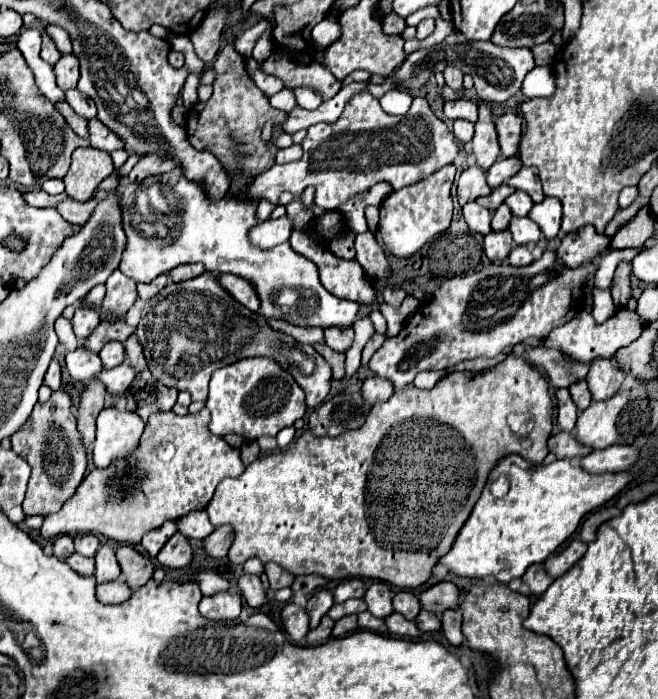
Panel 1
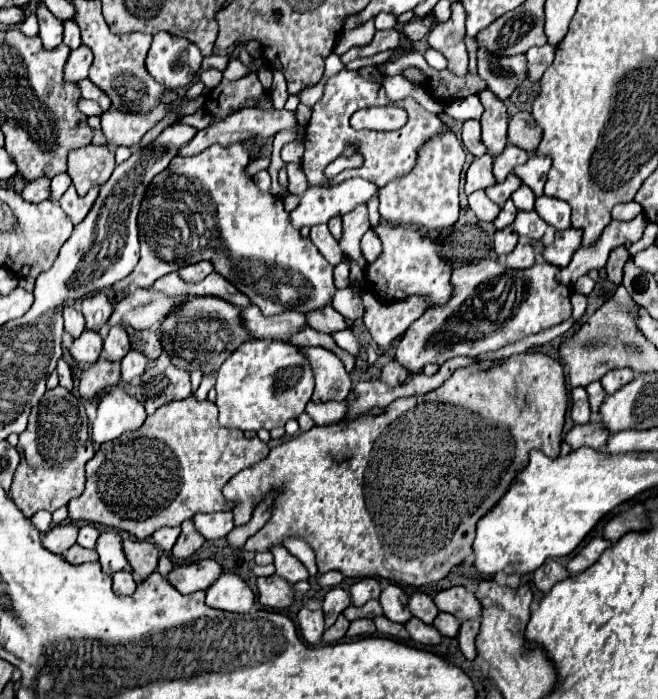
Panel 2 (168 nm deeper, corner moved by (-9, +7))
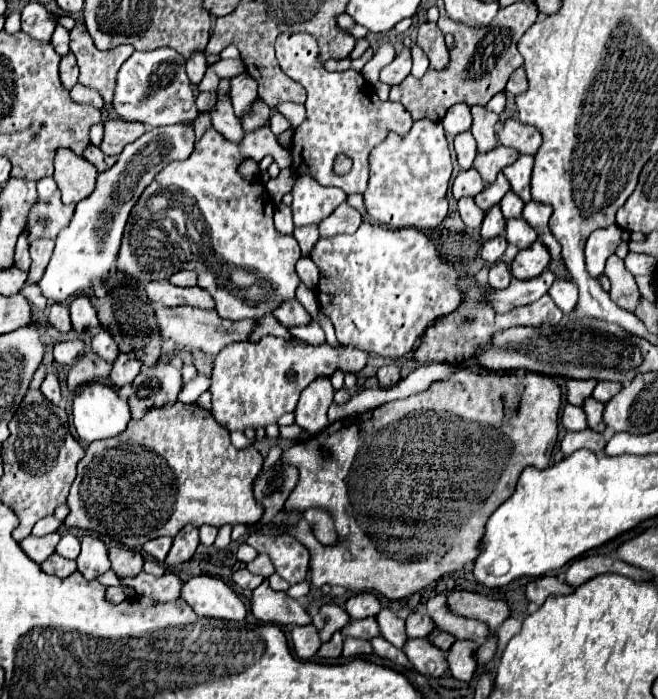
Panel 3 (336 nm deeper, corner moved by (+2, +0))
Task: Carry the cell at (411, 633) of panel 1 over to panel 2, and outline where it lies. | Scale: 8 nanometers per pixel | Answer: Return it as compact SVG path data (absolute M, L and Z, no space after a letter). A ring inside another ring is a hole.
M412 618L408 624L406 624L406 630L410 634L410 638L418 644L424 644L424 646L438 646L442 642L442 636L440 632L434 628L434 626L428 626L416 618Z

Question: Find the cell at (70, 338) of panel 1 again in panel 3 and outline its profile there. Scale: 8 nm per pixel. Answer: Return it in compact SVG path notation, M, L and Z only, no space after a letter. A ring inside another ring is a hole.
M55 303L55 305L51 305L51 309L49 309L49 317L47 317L47 321L49 321L49 325L53 327L53 329L57 329L59 333L69 333L73 327L71 327L71 319L69 319L69 305L61 305L61 303Z

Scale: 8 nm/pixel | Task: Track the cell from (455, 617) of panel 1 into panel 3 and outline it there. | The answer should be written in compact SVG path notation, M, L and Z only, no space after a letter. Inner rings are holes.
M457 639L453 643L453 647L449 649L449 669L453 673L455 679L461 679L461 681L469 681L477 669L477 663L475 663L475 651L477 651L479 643L477 641L465 641L465 639Z

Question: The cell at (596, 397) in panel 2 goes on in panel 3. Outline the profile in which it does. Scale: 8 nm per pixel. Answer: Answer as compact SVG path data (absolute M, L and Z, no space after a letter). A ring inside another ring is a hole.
M589 397L589 399L585 399L585 403L583 403L583 411L585 411L585 415L587 415L587 425L589 425L589 429L593 429L593 431L597 431L597 433L603 433L603 429L605 429L605 425L603 425L603 403L601 401L597 401L597 399L593 399L593 397Z

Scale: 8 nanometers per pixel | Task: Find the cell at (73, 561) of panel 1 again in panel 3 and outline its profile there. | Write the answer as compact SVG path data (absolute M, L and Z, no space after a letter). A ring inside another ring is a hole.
M51 555L45 563L41 563L41 569L45 571L45 573L49 573L49 575L57 575L57 577L67 577L67 575L71 575L73 571L77 571L77 563L75 561L69 561L69 559L65 559L65 557L61 557L61 555Z

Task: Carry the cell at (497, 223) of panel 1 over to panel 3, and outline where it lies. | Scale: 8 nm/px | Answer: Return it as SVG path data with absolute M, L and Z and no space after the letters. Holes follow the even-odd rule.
M491 207L491 211L485 215L483 225L481 225L481 237L483 239L491 239L497 235L505 233L505 217L501 213L501 207Z

